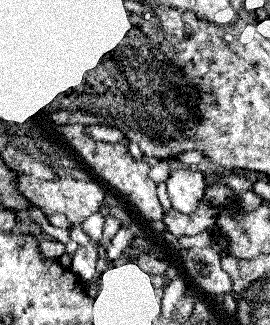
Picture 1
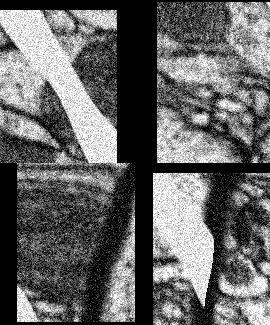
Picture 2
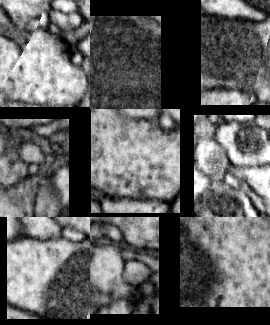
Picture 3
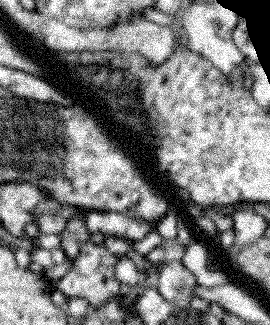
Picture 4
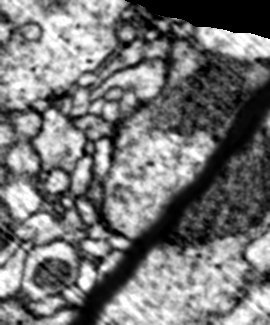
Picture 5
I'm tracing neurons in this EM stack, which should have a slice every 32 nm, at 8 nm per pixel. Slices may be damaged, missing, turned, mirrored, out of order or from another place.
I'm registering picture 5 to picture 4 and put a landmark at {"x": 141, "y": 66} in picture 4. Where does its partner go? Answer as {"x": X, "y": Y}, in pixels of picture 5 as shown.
{"x": 250, "y": 238}

